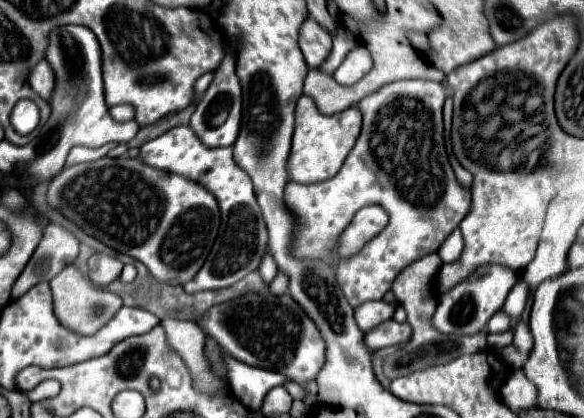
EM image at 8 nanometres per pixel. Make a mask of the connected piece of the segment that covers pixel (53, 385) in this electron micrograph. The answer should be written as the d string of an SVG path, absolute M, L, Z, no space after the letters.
M46 380L41 382L36 388L28 392L28 398L31 402L42 401L55 397L61 390L57 381Z

